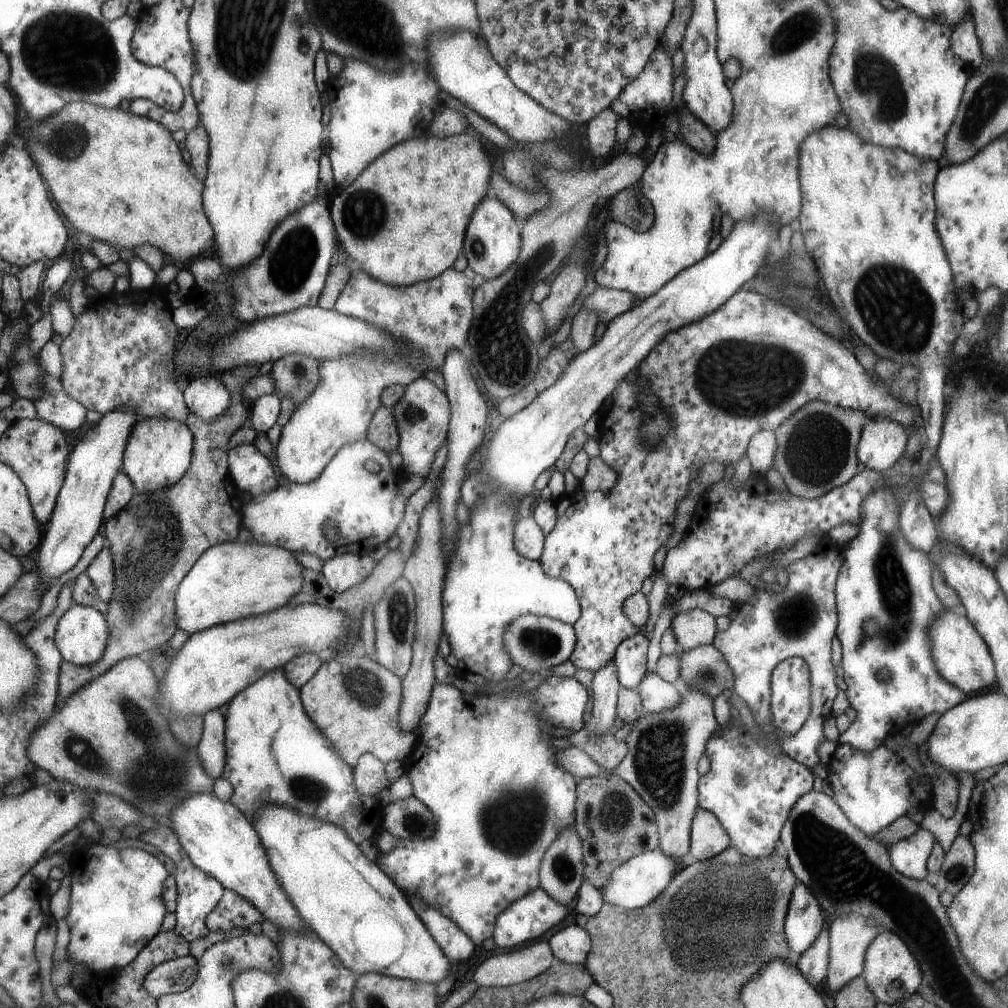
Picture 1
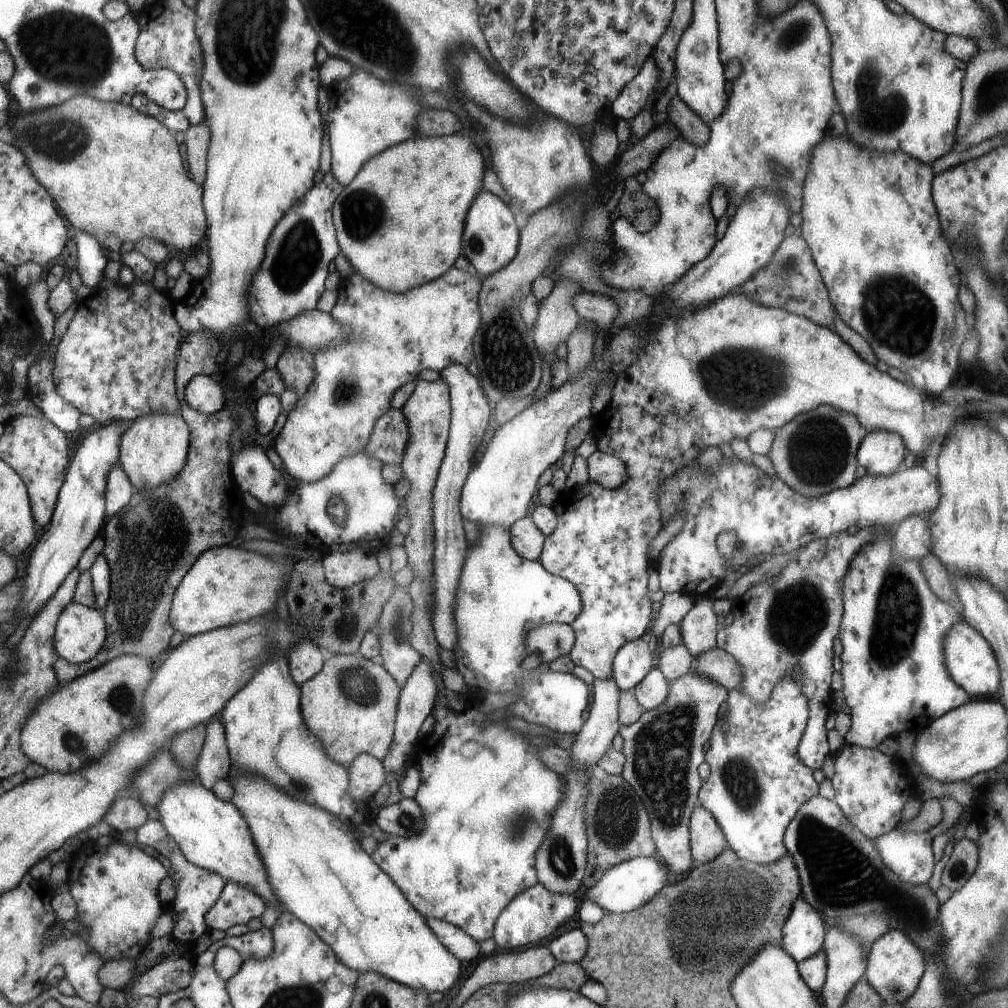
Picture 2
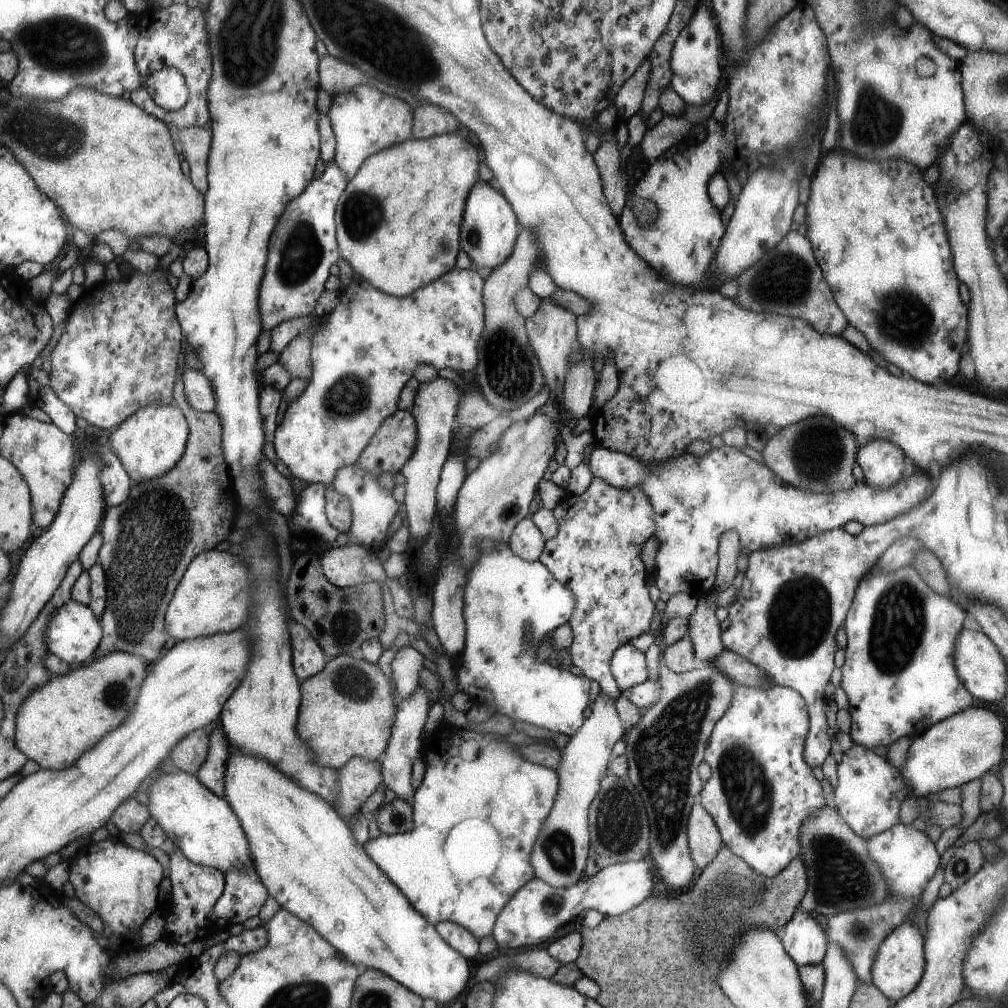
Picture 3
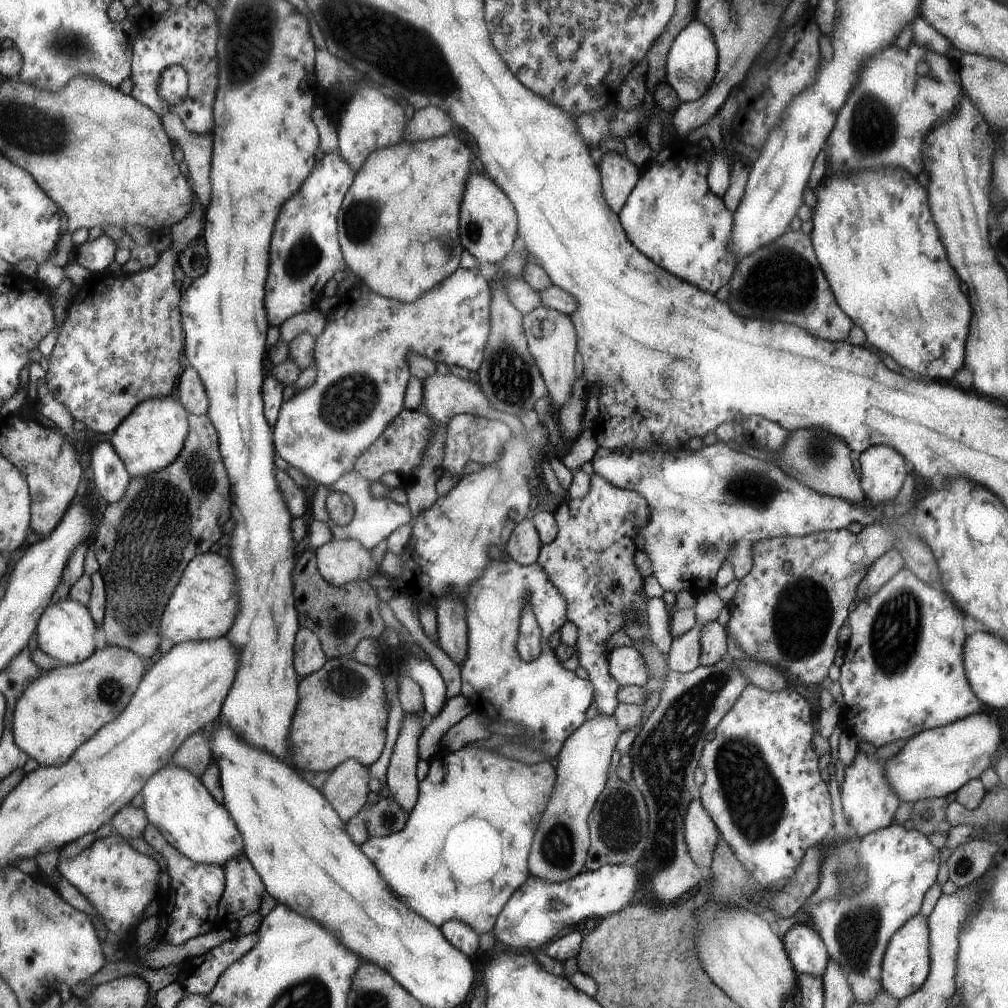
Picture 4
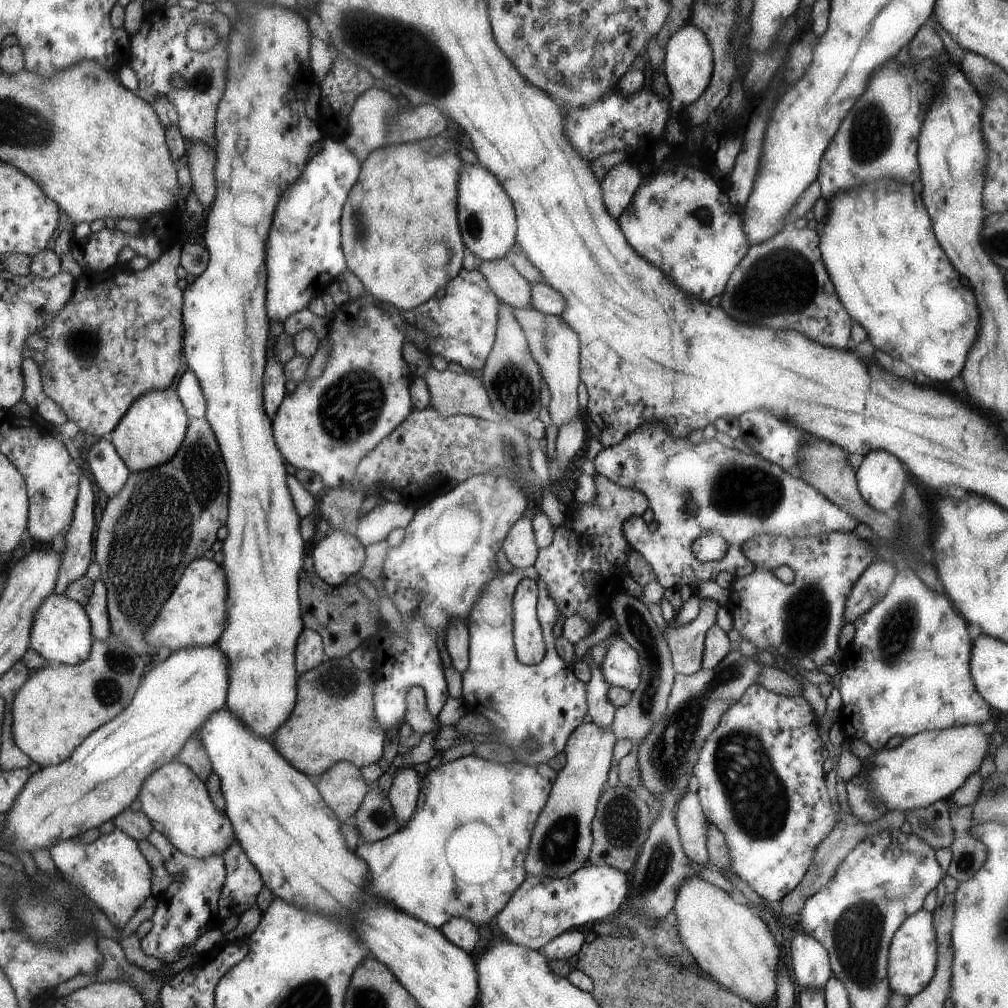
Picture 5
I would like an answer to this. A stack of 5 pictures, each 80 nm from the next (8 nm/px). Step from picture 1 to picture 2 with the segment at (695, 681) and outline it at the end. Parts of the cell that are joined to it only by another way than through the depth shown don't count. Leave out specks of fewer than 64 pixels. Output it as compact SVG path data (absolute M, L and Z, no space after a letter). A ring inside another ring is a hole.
M711 648L692 660L689 672L701 672L703 676L709 676L725 686L728 692L743 682L743 666L725 649Z

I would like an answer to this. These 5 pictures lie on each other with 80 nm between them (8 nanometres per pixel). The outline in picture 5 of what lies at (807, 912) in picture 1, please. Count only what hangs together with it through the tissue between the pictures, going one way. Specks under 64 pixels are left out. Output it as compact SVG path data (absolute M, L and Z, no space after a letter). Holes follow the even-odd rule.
M798 931L791 938L789 962L799 988L823 989L824 982L832 974L823 945L803 931Z

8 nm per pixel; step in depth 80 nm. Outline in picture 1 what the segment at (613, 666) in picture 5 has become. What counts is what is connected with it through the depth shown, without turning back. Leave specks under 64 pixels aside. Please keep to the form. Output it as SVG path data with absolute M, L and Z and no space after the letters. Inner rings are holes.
M637 632L624 639L614 651L613 660L620 687L636 689L641 683L646 671L648 641L649 637Z

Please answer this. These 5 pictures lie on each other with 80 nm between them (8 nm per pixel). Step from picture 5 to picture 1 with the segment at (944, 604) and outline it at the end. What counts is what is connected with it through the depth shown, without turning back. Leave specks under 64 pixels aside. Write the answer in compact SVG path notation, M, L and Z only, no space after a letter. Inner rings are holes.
M901 456L887 471L882 474L883 487L878 491L874 491L862 501L862 509L860 510L860 522L857 526L857 534L855 538L847 542L847 547L844 552L845 556L842 561L841 571L838 573L837 583L834 587L834 594L836 597L837 612L838 612L838 638L841 643L841 667L843 668L843 681L847 688L845 688L845 695L847 701L849 701L850 707L855 711L856 718L851 722L851 725L843 734L837 738L837 743L846 743L853 745L860 752L869 753L875 748L878 748L883 744L886 736L892 736L899 734L899 731L907 725L917 725L926 715L930 713L945 713L948 709L955 707L958 703L962 703L965 699L963 695L954 685L945 681L942 676L939 676L938 670L934 668L934 661L931 661L930 656L930 640L927 637L926 630L930 627L931 620L934 620L945 609L942 606L942 602L938 600L937 594L934 593L932 584L932 566L929 553L922 552L921 549L915 549L912 547L904 537L899 524L900 504L896 495L902 492L902 487L908 482L908 475L913 469L912 460L907 456ZM873 618L879 626L879 632L876 636L865 636L861 631L861 624L863 620ZM879 668L887 668L889 670L889 682L881 682L877 680L875 672Z

